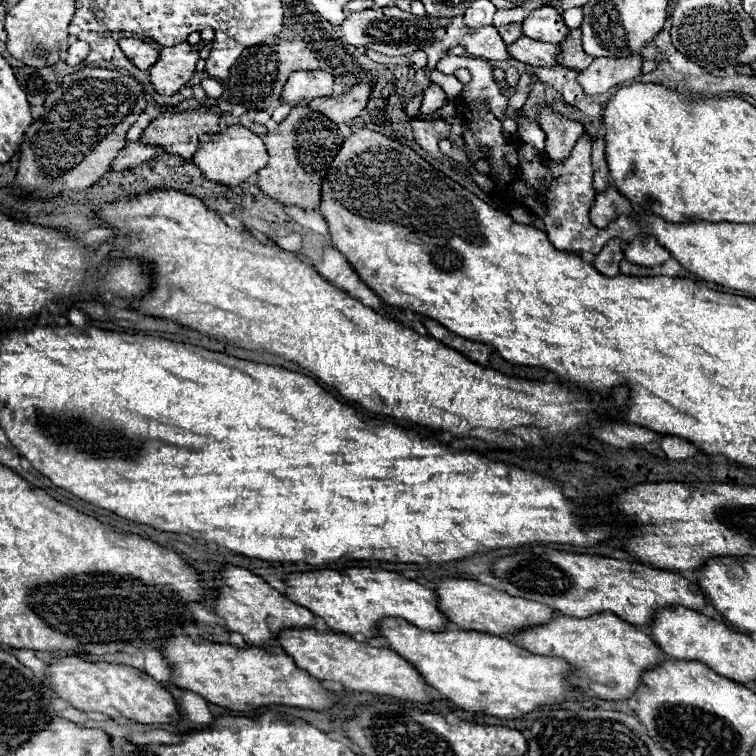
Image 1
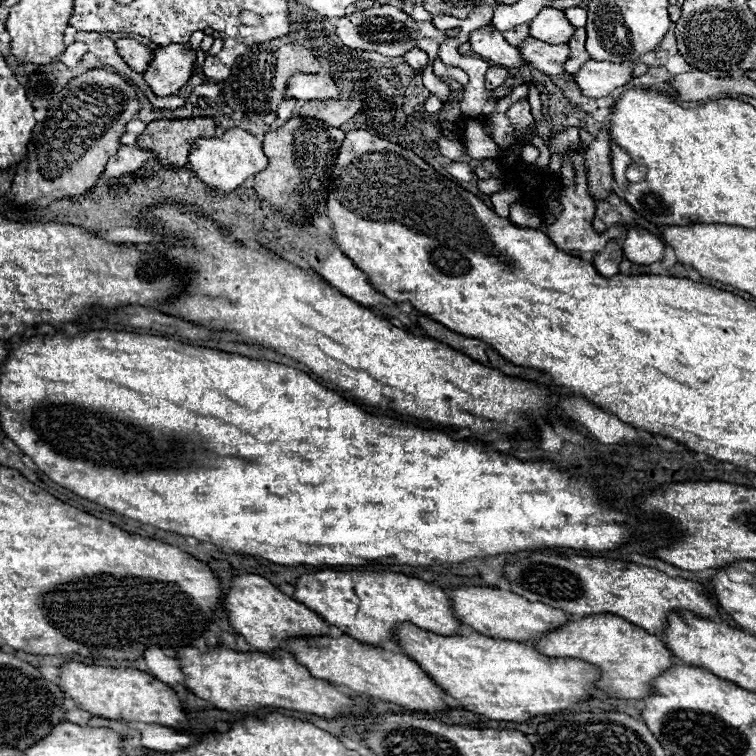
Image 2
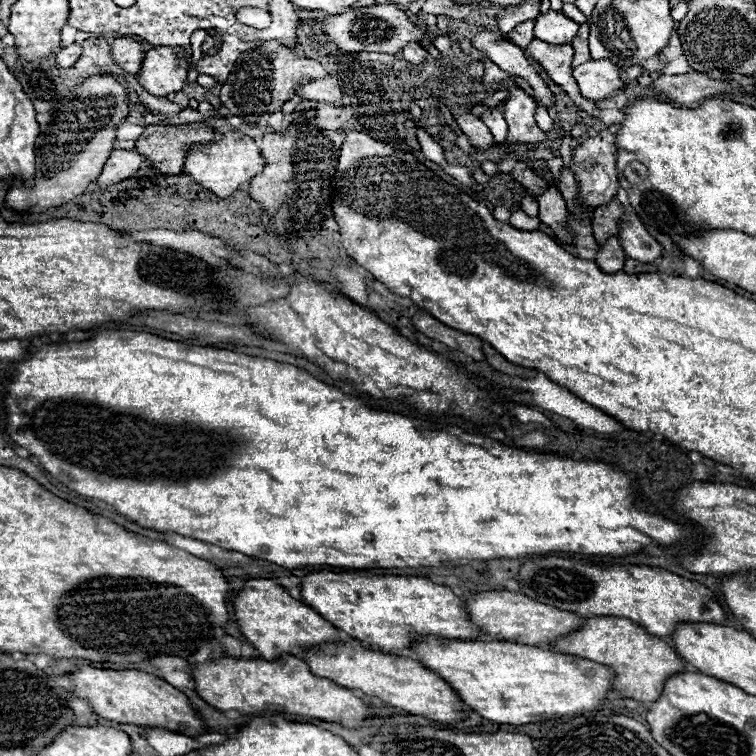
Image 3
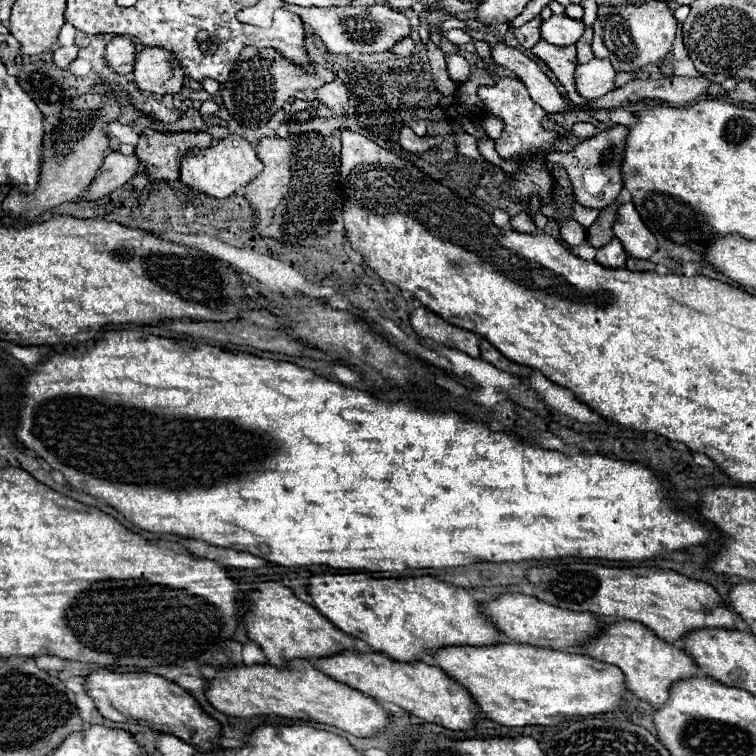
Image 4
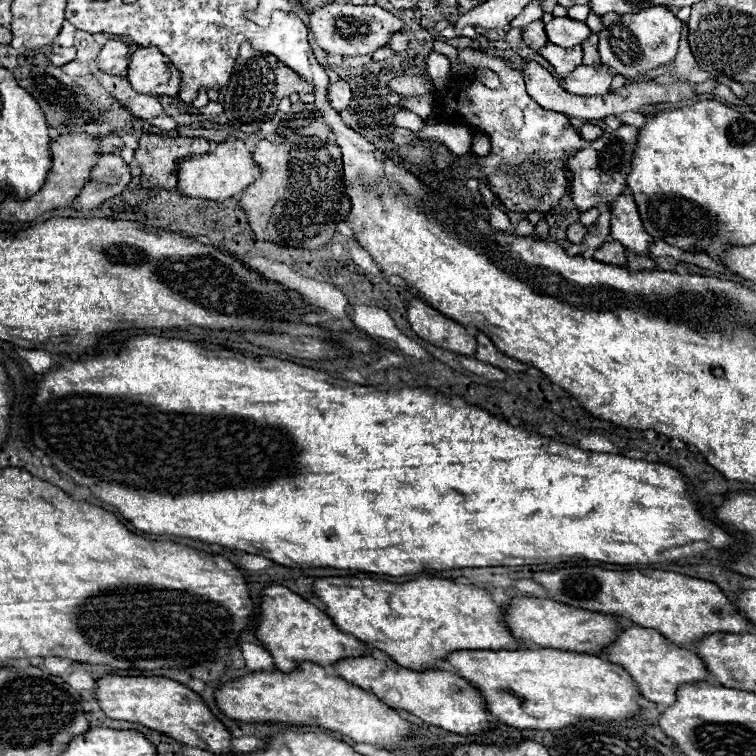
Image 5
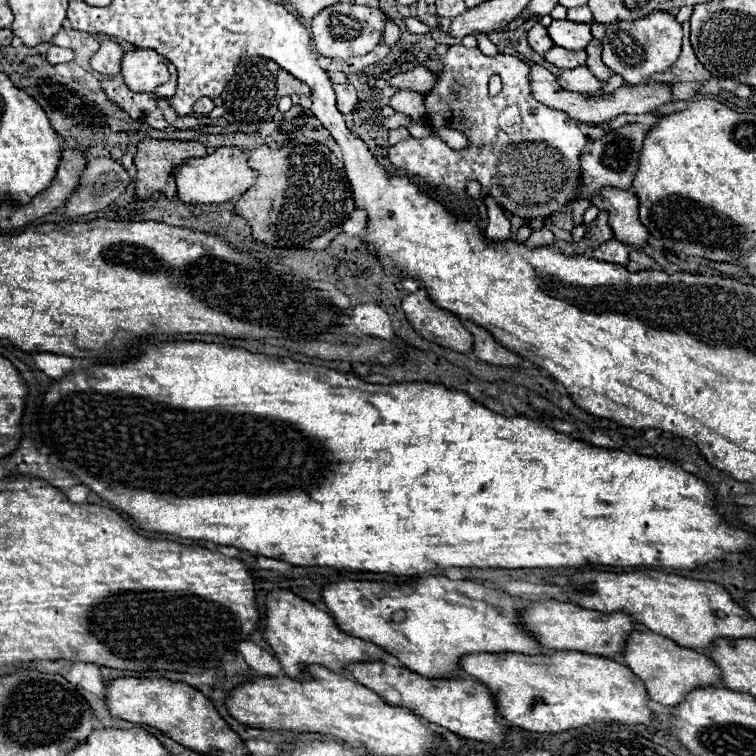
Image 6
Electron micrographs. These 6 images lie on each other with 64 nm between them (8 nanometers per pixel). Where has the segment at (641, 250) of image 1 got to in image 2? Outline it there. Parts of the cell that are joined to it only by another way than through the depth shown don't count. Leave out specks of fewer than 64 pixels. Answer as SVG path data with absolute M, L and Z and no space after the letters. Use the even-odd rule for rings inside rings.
M630 224L630 230L626 234L624 240L624 256L634 262L634 264L642 264L642 266L650 266L654 262L660 262L664 258L664 242L650 234L648 230L644 230L638 224Z

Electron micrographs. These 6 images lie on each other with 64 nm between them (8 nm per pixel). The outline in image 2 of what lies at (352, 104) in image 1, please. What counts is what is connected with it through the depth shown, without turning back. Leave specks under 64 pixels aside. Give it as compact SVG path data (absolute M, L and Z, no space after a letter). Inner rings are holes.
M350 96L350 98L340 98L340 100L300 102L296 108L296 114L304 118L318 118L318 120L324 120L332 128L340 128L350 118L354 118L360 112L360 108L362 108L362 98Z

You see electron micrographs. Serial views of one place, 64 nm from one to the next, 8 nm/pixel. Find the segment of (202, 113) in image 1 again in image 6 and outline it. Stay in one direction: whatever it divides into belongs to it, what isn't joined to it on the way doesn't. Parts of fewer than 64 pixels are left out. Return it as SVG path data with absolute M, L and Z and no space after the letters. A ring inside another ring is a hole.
M144 138L138 144L134 164L138 168L136 176L136 198L144 200L152 196L152 192L164 192L168 198L176 194L176 184L174 184L174 170L180 166L180 160L186 158L202 158L206 154L206 146L202 142L190 142L190 140L154 140L154 138Z

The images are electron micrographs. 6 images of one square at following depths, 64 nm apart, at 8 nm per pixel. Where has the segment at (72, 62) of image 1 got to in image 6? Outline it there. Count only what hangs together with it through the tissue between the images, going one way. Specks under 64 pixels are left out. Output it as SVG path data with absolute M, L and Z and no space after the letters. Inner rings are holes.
M52 46L46 54L50 64L62 64L62 62L70 62L74 58L74 50L70 48L60 48L60 46Z

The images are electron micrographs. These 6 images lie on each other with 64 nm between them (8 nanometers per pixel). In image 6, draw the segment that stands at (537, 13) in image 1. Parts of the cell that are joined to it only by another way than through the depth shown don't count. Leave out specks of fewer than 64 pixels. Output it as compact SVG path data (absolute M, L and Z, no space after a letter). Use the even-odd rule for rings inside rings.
M552 20L548 34L556 46L566 50L584 50L592 40L590 24L578 24L570 20Z

